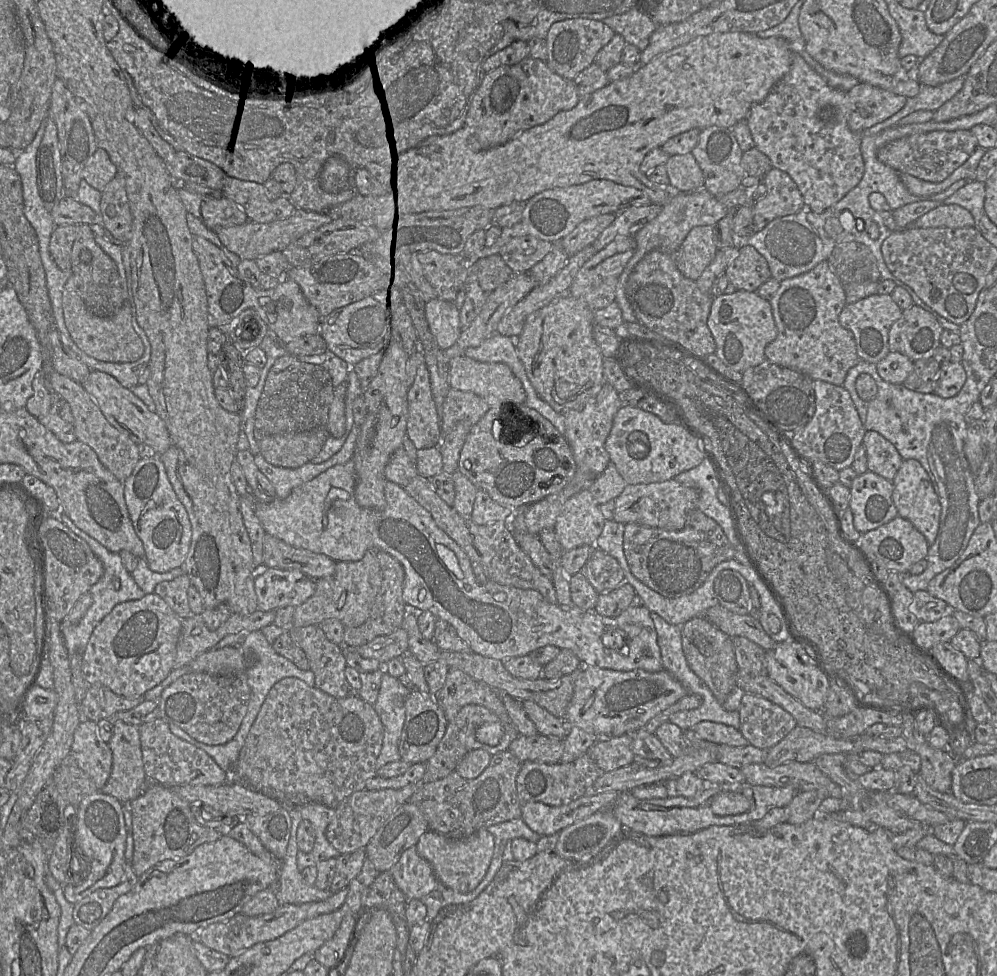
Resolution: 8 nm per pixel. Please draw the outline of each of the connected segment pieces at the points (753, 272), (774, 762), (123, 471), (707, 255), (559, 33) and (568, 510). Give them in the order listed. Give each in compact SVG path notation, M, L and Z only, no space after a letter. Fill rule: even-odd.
M739 242L738 255L726 268L725 276L737 290L749 292L757 292L772 277L765 257L744 242Z
M796 726L778 744L768 749L764 764L777 767L788 762L813 762L822 754L858 754L862 748L856 748L853 740L834 738Z
M52 369L45 370L45 373L48 378L48 388L60 394L70 405L77 440L92 448L101 464L118 480L124 482L141 458L137 444L106 420L97 403L83 388L82 384Z
M701 225L690 230L673 257L679 271L686 278L696 281L718 250L715 226Z
M572 18L555 22L546 39L549 68L561 77L574 80L585 68L595 61L597 53L607 45L616 33L601 20Z
M582 490L567 500L558 516L554 531L565 551L584 546L594 546L600 536L606 519L600 505L595 501L589 490Z

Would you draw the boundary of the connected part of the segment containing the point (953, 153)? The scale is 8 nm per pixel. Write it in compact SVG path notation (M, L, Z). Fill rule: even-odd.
M935 130L894 140L878 150L877 158L899 173L926 182L940 183L961 166L978 146L977 138L971 130Z

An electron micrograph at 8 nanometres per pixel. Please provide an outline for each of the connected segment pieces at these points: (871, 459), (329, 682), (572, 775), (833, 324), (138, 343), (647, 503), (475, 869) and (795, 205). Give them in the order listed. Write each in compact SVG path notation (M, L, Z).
M866 431L862 446L866 450L868 471L893 481L904 461L891 442L875 431Z
M319 625L293 627L290 631L292 640L304 651L315 676L314 686L322 692L336 697L344 698L351 693L350 685L345 677L345 647L337 645L327 639Z
M588 753L568 763L525 761L521 763L516 778L517 797L520 806L527 802L541 802L550 806L565 805L584 796L599 775L600 770Z
M828 261L820 262L801 275L782 280L770 303L778 335L766 346L766 358L812 380L842 386L848 370L860 359L853 334L839 323L839 315L846 305L846 295Z
M71 276L62 295L63 315L66 328L74 343L88 356L99 361L113 363L135 362L144 353L142 340L132 326L130 302L124 302L121 309L112 317L100 318L86 307L79 292L75 276Z
M675 478L664 482L626 485L615 499L614 521L623 524L634 523L668 531L683 529L687 515L697 509L698 490L679 483Z
M486 828L462 839L448 838L428 829L420 836L416 849L445 886L467 893L473 891L485 877L493 857L494 845L494 837Z
M772 167L765 175L765 196L753 204L753 233L761 231L772 220L795 214L806 208L803 196L788 173Z

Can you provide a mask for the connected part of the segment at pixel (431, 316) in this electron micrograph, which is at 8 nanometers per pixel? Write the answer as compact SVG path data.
M436 298L427 302L425 314L432 335L445 352L462 333L460 308L453 301Z

